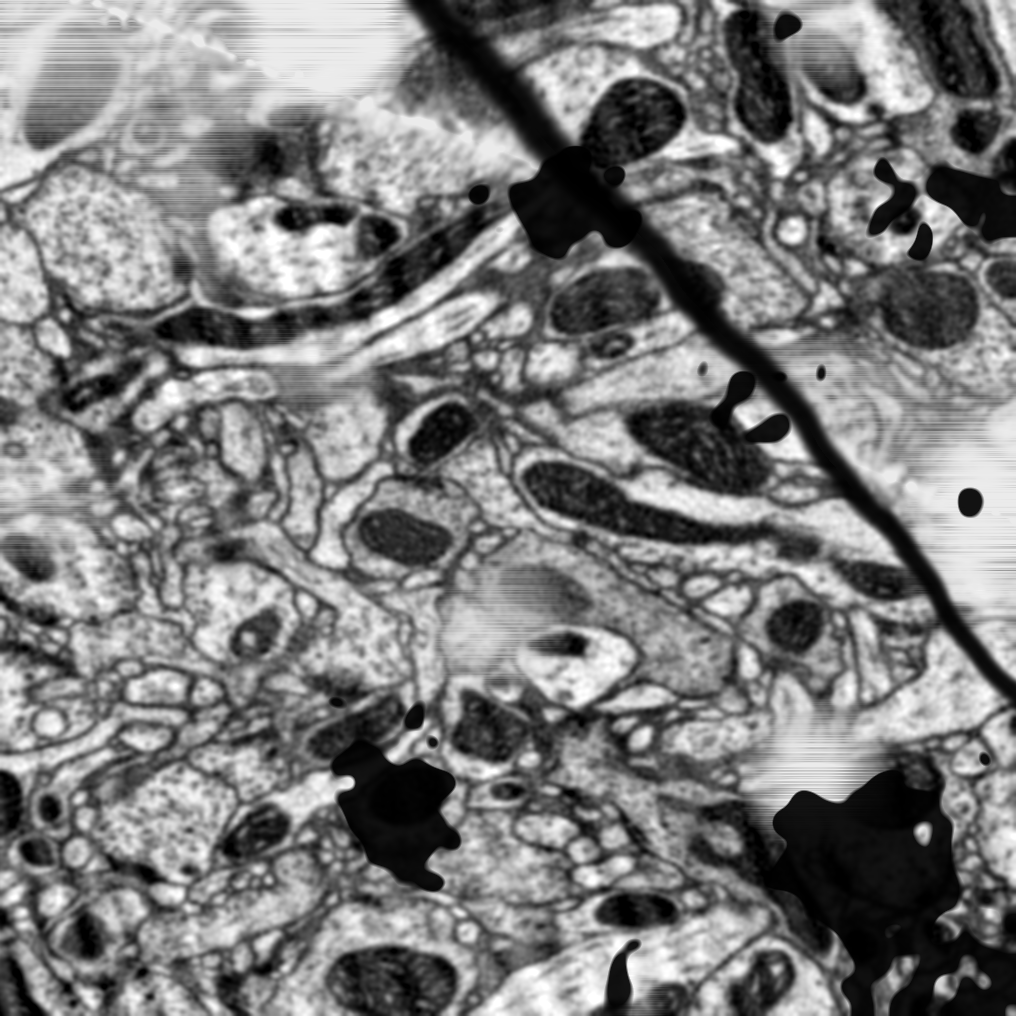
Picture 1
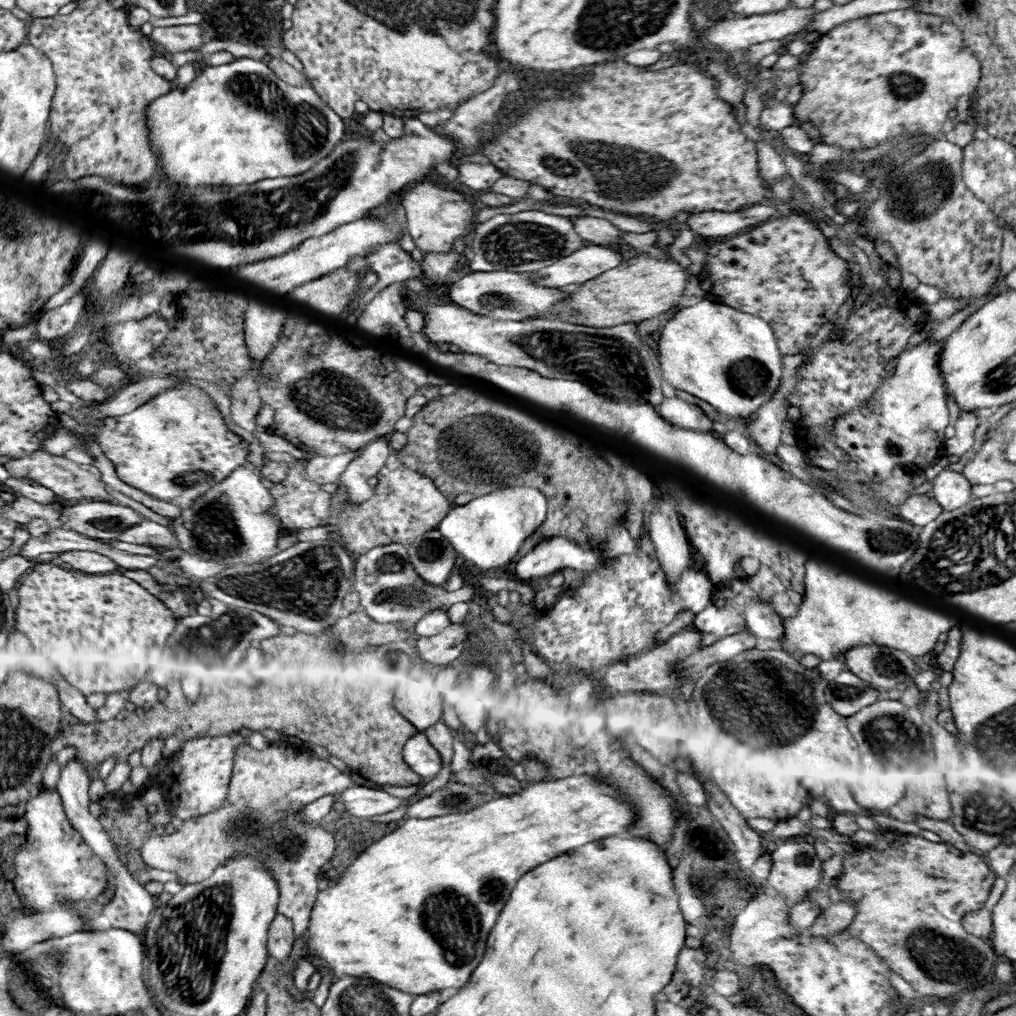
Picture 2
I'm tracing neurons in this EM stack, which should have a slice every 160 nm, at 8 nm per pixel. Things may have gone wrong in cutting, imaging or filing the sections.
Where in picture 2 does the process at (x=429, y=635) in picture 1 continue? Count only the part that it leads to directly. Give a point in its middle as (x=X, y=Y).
(x=367, y=465)

